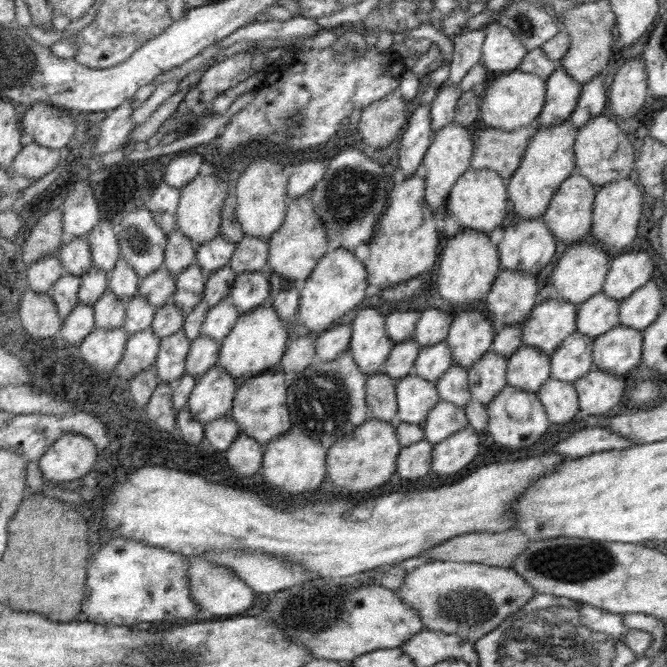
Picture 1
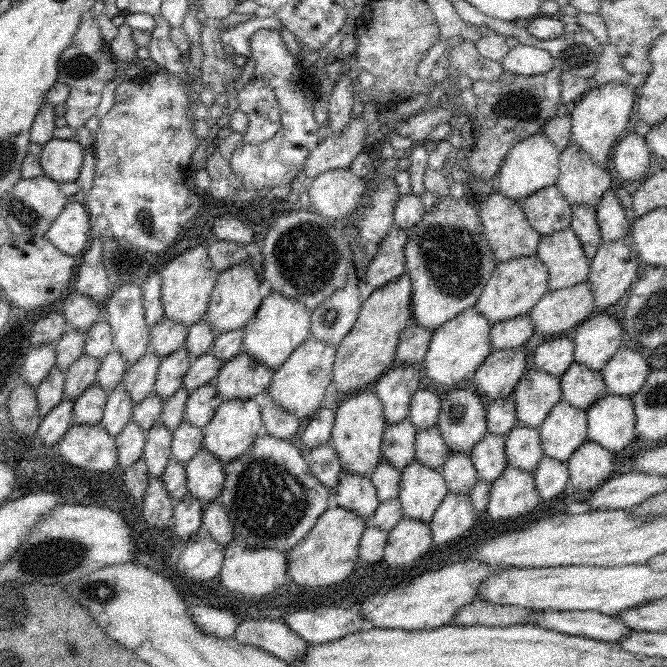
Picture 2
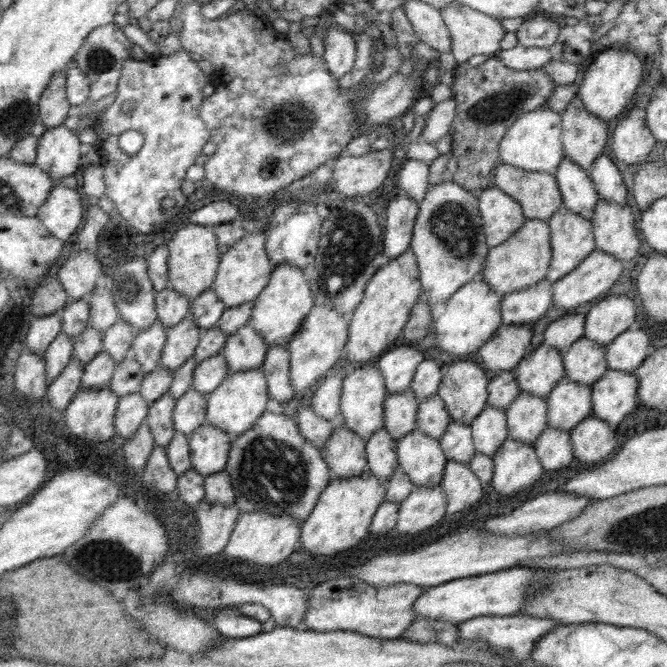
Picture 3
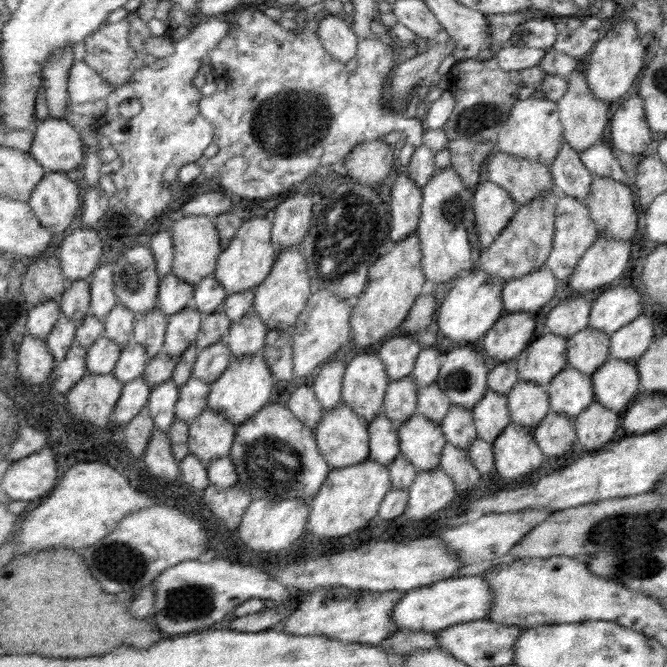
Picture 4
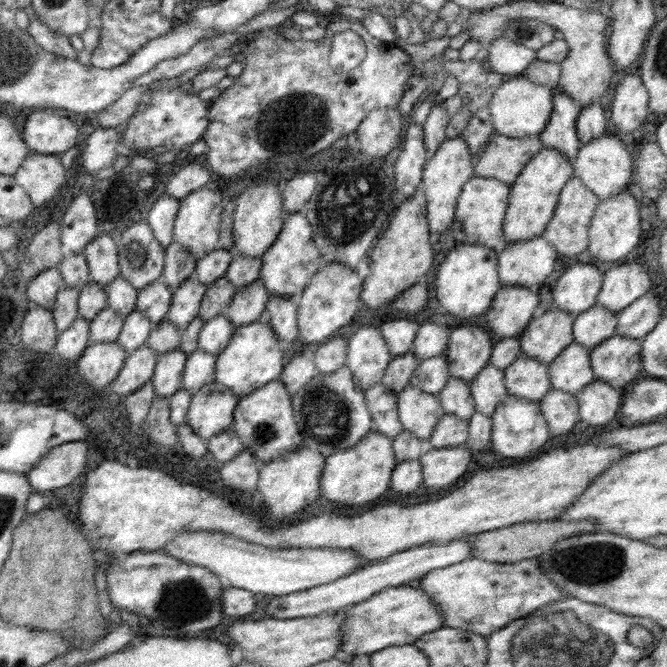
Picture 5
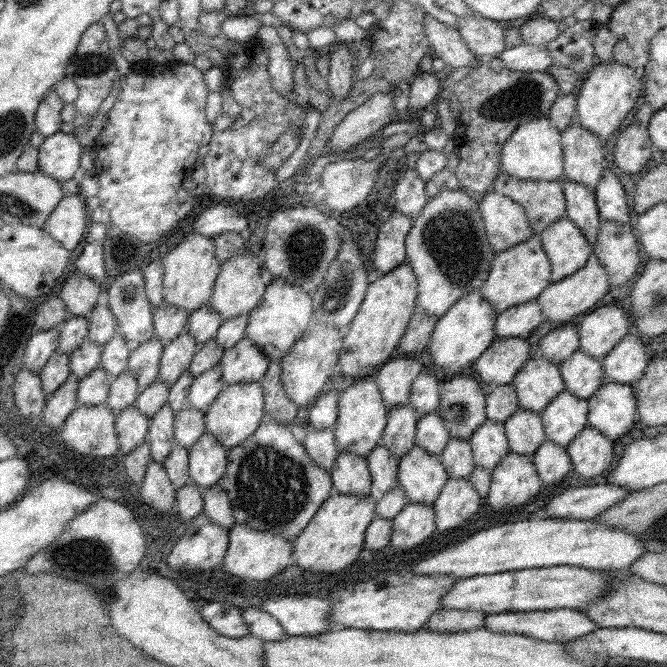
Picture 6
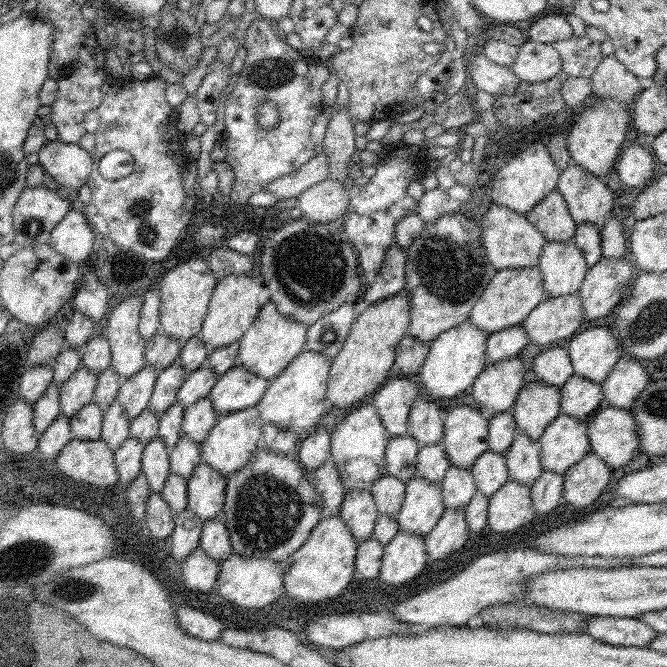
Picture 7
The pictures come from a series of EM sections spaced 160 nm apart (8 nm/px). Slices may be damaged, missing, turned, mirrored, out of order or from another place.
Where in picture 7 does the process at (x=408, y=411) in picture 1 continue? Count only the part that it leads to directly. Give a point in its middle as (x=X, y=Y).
(x=422, y=505)

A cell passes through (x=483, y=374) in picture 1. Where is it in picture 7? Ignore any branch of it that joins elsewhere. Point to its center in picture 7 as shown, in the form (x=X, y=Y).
(x=489, y=472)

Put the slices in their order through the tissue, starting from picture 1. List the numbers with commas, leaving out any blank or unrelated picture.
1, 5, 4, 3, 6, 2, 7

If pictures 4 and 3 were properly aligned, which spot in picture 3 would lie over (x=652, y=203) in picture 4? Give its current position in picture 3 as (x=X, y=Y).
(x=652, y=203)

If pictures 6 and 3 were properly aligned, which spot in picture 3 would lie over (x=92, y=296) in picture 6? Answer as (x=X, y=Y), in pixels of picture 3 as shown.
(x=92, y=296)

